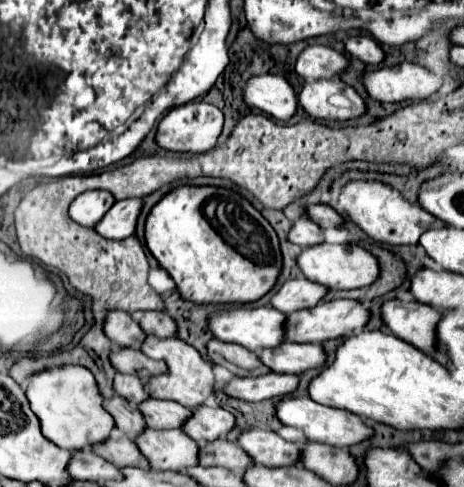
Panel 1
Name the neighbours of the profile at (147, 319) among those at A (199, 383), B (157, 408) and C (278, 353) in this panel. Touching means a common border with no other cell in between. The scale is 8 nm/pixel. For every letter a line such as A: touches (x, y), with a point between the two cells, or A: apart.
A: touches (161, 336)
B: apart
C: apart

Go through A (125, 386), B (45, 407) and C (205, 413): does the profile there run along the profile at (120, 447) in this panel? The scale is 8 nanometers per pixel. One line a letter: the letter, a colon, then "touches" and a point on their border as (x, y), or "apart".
A: apart
B: touches (100, 442)
C: apart

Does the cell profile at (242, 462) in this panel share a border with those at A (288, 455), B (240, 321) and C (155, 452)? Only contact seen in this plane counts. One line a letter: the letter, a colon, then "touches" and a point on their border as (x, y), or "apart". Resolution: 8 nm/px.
A: touches (246, 453)
B: apart
C: touches (197, 454)

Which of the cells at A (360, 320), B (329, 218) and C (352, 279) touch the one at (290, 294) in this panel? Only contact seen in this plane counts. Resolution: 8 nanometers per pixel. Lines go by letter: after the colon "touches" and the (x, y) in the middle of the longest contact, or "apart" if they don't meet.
A: touches (304, 307)
B: apart
C: touches (314, 281)

